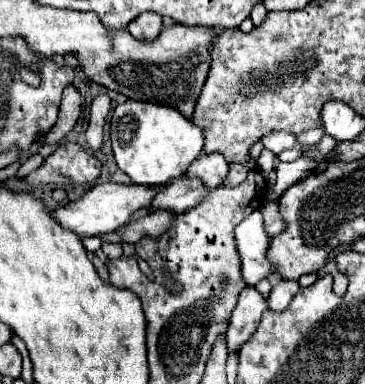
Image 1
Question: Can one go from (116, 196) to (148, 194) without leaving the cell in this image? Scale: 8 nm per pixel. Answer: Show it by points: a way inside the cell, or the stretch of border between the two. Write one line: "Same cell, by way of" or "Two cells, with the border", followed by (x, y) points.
Same cell, by way of (132, 194)

